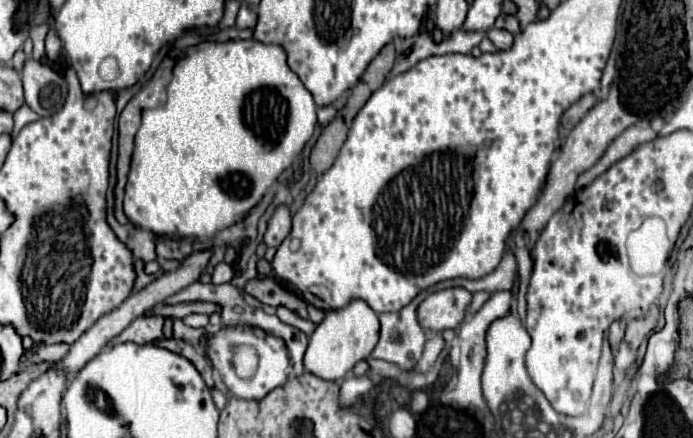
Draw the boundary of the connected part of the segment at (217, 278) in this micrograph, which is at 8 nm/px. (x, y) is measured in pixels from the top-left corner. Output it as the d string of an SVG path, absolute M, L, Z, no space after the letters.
M219 264L215 270L213 270L213 284L225 284L225 282L231 282L235 276L233 268L229 268L229 264Z

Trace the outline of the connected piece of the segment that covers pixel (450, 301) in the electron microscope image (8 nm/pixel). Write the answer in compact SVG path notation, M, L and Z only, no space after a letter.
M447 288L429 294L419 306L419 324L423 330L443 332L457 328L465 316L465 310L471 304L471 292L465 288Z

